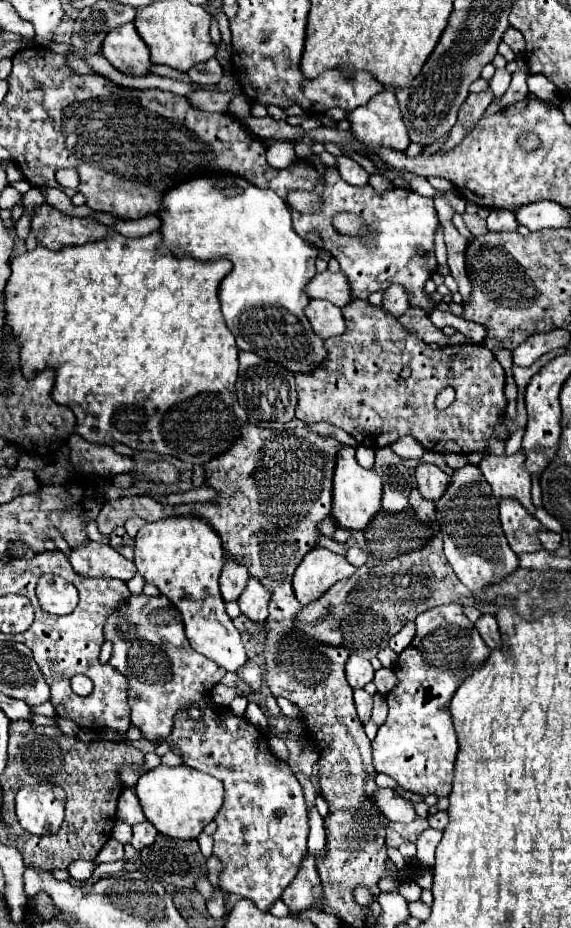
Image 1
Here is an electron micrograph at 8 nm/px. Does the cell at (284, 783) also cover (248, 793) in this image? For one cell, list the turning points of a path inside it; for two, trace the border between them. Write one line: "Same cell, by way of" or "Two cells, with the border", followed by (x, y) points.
Same cell, by way of (282, 788), (257, 796)

